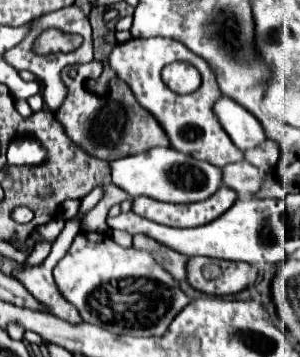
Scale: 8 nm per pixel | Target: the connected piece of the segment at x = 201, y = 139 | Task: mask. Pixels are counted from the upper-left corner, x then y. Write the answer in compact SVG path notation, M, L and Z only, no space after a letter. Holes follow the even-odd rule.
M149 37L149 39L129 39L125 43L117 43L109 55L109 65L117 73L119 79L129 83L135 99L141 103L143 109L147 109L157 123L163 125L163 131L167 133L167 139L175 151L181 151L185 155L191 155L195 159L203 159L215 167L225 167L229 163L241 161L243 153L233 145L229 135L219 125L217 117L213 115L213 103L221 97L221 91L217 87L215 73L211 71L209 63L197 57L195 53L187 51L187 47L175 39L165 37ZM173 61L187 61L193 67L199 69L203 77L203 85L189 95L177 95L173 93L161 79L161 69Z

